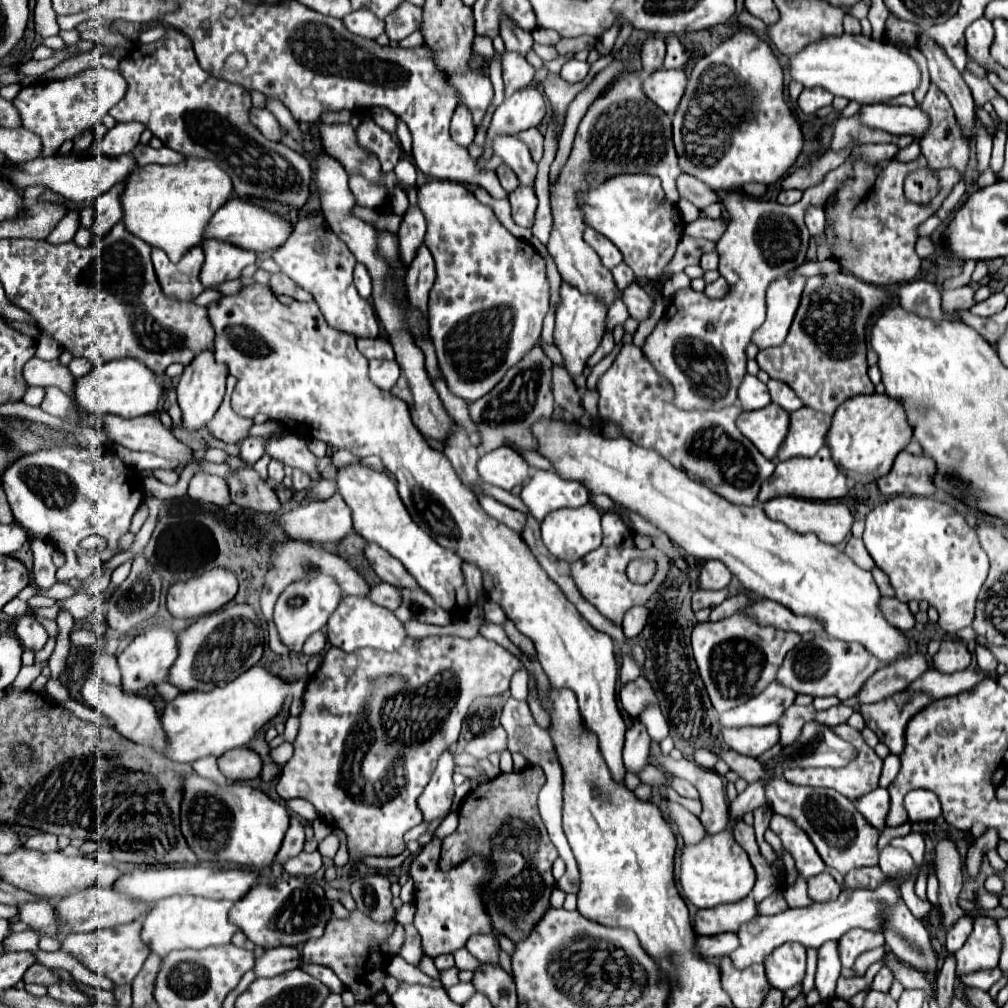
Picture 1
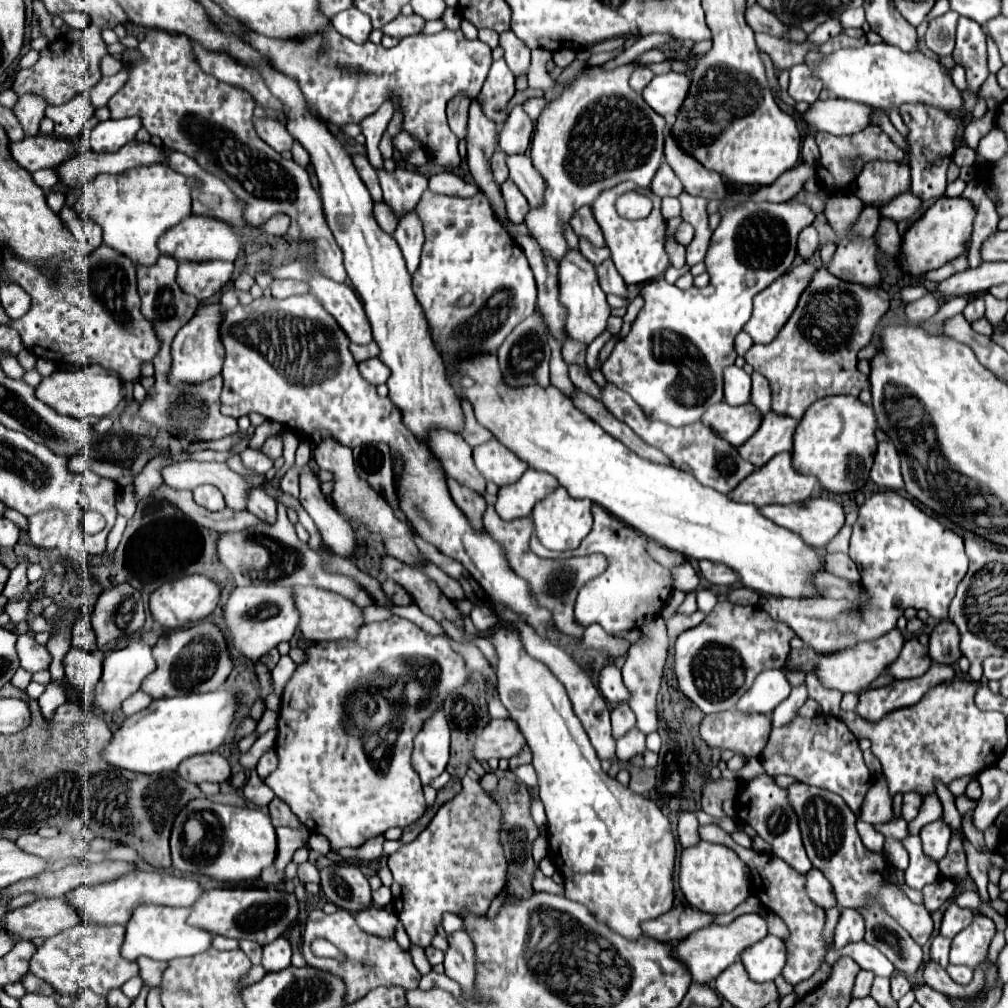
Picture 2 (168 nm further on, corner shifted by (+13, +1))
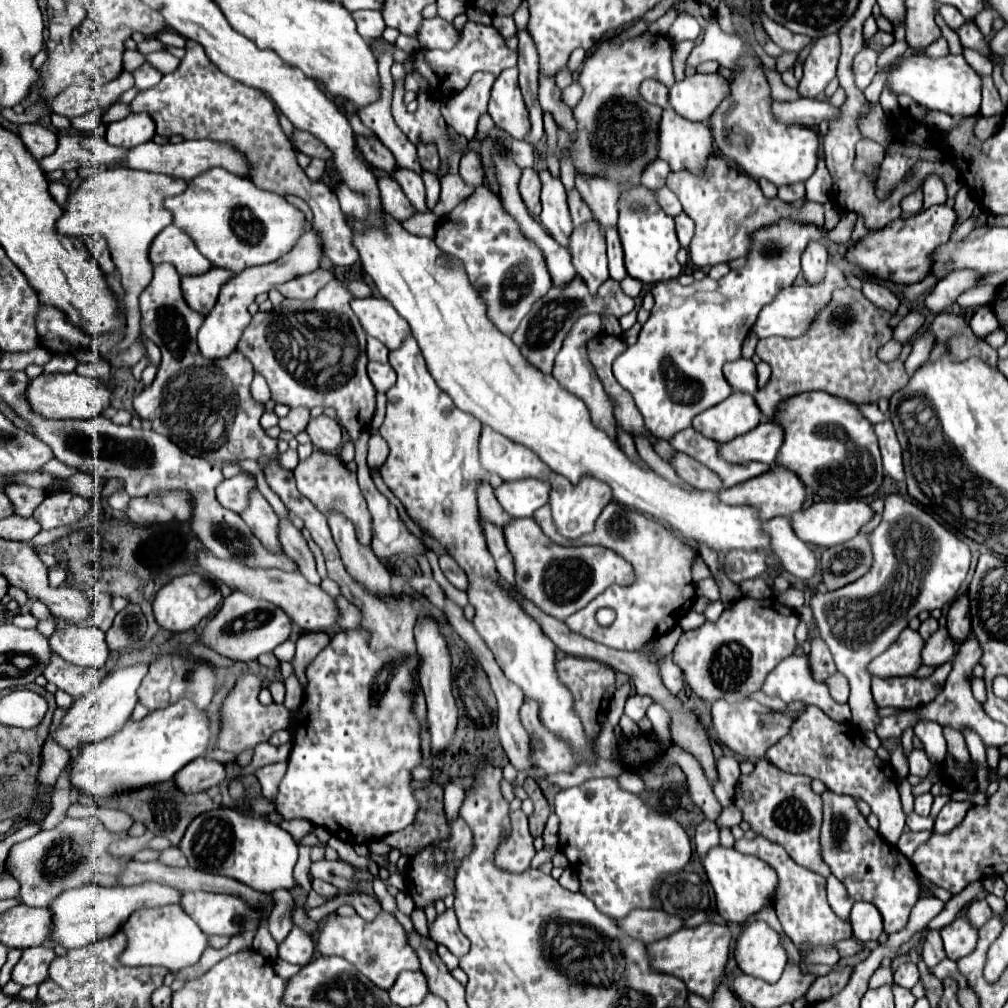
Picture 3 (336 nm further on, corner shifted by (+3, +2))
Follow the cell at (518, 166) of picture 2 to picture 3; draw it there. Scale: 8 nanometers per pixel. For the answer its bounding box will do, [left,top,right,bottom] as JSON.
[538,168,572,246]

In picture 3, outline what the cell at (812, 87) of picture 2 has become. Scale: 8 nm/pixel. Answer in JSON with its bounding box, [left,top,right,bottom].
[798,36,840,98]

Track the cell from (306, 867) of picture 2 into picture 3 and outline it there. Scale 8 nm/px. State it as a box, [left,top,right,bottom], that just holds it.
[312,880,338,898]

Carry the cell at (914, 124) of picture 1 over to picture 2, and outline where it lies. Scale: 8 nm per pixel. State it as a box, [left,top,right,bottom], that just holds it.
[802,97,870,135]

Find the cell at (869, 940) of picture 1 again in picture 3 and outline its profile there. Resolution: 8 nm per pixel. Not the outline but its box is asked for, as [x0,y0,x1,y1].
[850,902,882,942]

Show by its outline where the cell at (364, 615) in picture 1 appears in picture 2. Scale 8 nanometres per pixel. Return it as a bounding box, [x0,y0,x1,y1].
[292,585,364,643]

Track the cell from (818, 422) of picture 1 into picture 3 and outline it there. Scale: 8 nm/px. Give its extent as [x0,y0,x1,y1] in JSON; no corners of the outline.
[720,420,784,464]

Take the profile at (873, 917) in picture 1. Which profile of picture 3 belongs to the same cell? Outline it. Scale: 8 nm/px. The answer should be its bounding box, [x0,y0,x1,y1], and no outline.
[648,922,734,1000]

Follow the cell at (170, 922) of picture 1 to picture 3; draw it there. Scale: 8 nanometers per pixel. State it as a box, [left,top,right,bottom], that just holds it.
[120,904,208,972]

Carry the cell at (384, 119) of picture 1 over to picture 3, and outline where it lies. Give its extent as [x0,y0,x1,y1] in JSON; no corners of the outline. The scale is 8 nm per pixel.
[418,144,440,176]

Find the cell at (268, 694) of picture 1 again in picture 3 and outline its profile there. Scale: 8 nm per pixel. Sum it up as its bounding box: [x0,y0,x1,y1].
[72,700,210,798]

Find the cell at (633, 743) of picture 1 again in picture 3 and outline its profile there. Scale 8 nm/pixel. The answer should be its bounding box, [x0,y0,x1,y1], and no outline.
[624,694,652,722]

